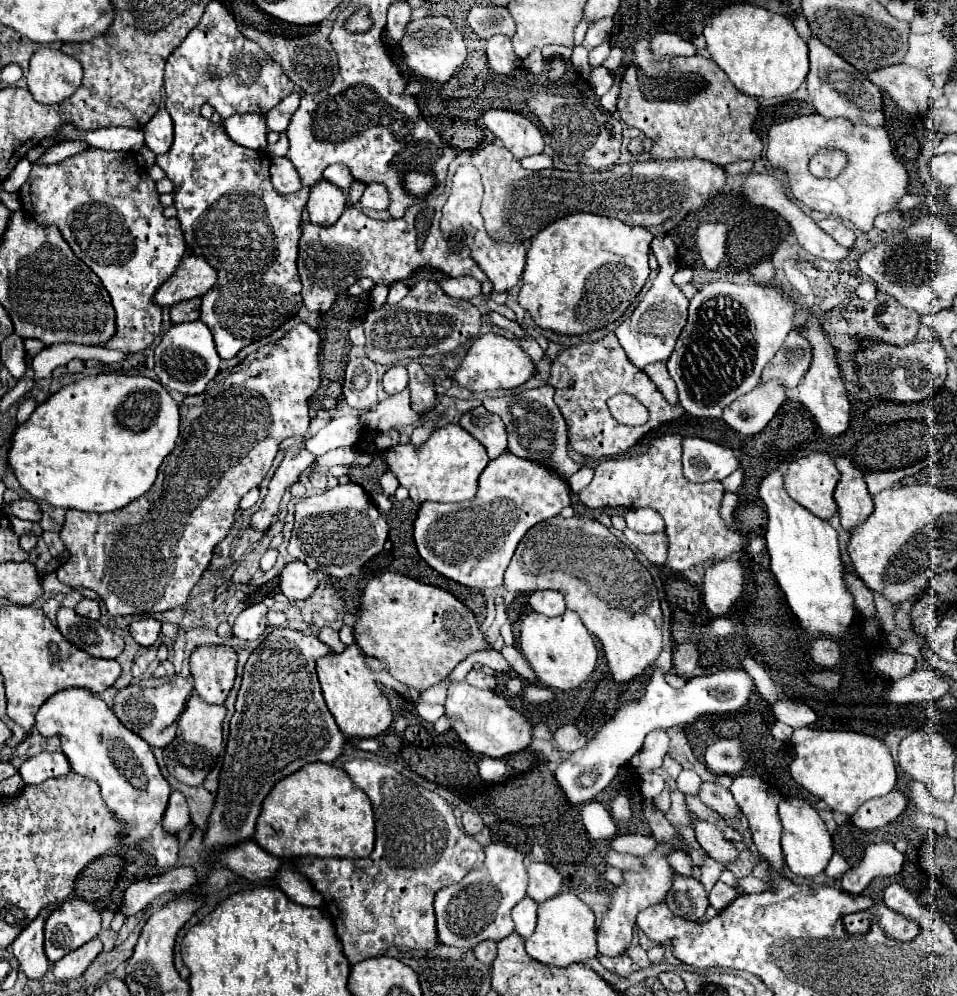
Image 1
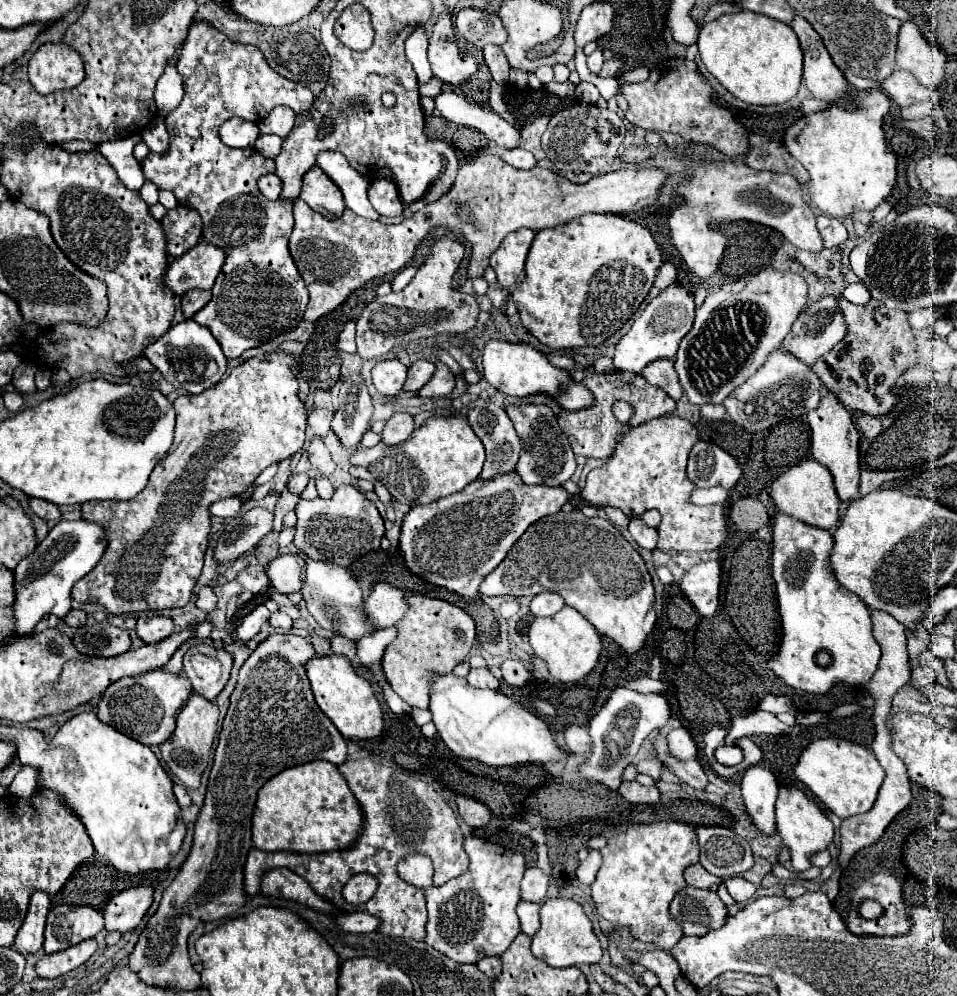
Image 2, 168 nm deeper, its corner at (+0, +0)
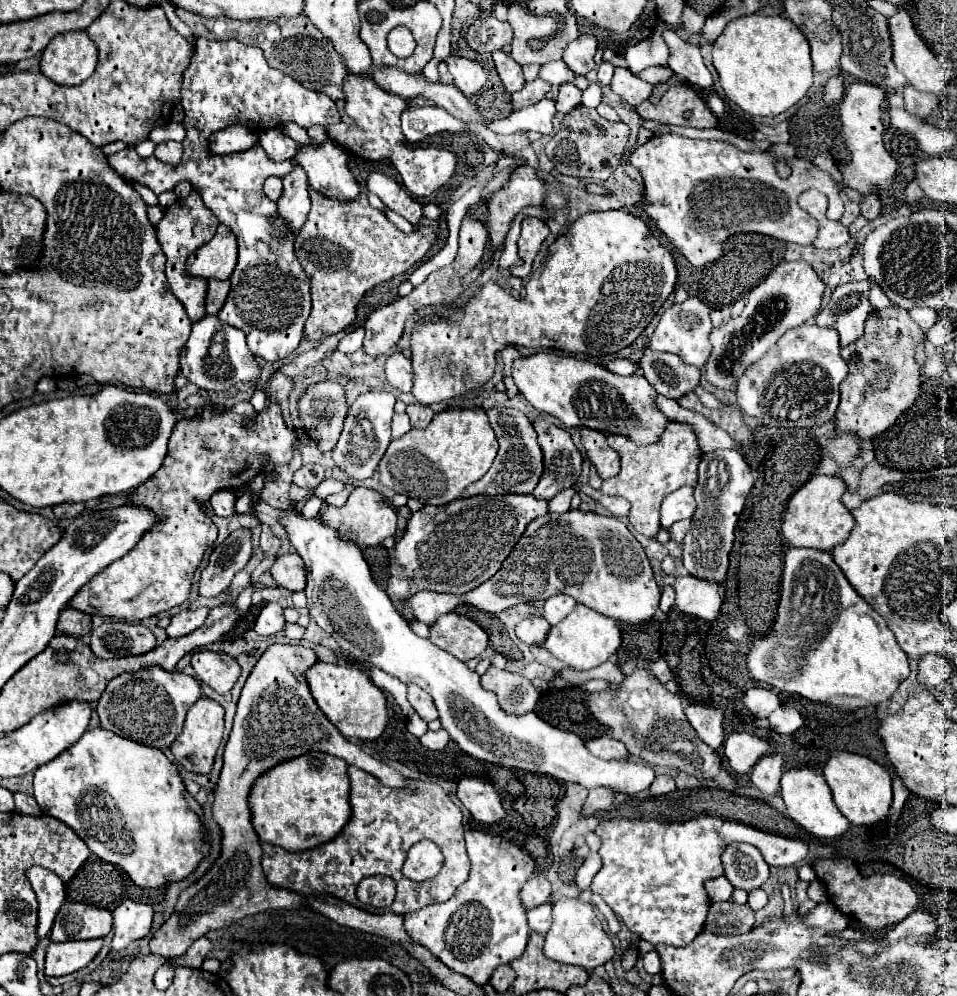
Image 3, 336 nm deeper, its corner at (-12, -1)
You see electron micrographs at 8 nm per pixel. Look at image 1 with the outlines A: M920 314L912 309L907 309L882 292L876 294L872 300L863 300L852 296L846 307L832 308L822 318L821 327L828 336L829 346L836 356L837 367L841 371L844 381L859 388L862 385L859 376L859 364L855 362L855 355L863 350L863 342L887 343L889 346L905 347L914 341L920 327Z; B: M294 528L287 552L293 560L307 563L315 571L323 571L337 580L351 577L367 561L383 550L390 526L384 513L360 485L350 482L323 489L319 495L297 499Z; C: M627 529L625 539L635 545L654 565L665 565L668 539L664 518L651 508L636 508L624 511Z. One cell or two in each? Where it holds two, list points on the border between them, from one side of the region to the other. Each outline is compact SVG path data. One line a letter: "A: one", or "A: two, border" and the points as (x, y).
A: one
B: one
C: two, border (627, 528), (644, 533), (664, 531)

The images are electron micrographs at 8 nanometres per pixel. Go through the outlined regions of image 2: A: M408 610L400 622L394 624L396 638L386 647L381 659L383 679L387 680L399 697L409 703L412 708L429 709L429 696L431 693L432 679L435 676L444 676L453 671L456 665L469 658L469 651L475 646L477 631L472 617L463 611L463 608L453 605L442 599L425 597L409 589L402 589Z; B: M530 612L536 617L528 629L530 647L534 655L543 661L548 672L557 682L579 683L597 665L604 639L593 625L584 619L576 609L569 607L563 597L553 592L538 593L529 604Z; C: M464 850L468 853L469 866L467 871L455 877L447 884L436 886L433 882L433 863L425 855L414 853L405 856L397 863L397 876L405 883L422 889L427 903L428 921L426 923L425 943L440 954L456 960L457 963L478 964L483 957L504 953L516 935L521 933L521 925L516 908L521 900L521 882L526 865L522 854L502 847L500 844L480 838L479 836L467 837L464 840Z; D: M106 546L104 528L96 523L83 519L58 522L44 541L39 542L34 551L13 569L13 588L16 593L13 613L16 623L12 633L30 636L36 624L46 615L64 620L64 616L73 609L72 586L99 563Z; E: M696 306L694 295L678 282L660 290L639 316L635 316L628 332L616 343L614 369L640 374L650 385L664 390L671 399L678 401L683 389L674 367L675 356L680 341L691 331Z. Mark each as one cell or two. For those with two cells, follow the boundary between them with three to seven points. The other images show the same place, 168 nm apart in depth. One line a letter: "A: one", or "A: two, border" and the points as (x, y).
A: one
B: two, border (566, 605), (551, 616), (539, 616), (536, 618)
C: one
D: one
E: two, border (674, 359), (656, 358), (640, 373)

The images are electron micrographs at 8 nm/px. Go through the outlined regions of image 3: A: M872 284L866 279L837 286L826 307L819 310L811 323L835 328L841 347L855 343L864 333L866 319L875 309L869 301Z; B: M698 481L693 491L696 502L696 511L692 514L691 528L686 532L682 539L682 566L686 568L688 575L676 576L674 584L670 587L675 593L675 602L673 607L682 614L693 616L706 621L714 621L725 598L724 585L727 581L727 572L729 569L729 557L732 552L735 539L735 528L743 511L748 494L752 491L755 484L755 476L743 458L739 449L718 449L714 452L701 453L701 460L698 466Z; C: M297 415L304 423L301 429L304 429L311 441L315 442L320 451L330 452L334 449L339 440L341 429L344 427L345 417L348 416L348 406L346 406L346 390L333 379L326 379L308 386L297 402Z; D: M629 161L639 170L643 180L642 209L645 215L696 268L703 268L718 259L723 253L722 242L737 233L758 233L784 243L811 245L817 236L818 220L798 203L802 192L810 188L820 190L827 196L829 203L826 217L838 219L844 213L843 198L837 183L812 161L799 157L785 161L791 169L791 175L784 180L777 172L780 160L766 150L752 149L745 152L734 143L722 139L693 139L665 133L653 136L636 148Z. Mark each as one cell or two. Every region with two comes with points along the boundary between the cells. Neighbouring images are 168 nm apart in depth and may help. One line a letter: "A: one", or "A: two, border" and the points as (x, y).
A: one
B: two, border (688, 575), (711, 582), (715, 581), (722, 588)
C: one
D: one

